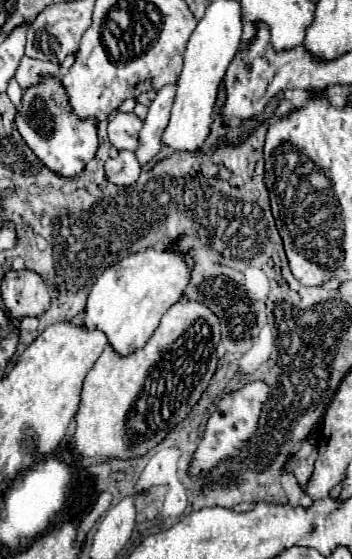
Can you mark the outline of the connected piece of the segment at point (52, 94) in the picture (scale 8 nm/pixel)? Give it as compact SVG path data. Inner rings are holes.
M46 75L40 83L24 89L22 103L16 113L16 127L34 155L48 169L62 177L78 175L98 149L96 121L76 119L76 115L72 115L72 107L68 107L68 93L64 91L64 85L52 75Z

